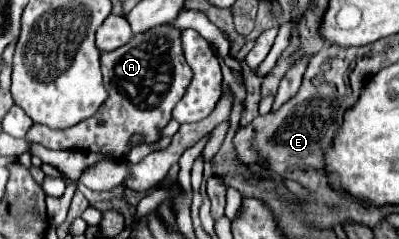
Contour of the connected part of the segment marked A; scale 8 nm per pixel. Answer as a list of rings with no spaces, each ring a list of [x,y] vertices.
[[[173,23],[157,25],[147,33],[135,35],[127,45],[103,53],[101,71],[109,99],[95,117],[67,127],[65,131],[53,131],[34,123],[25,139],[47,149],[111,153],[115,161],[121,161],[131,151],[129,141],[133,135],[141,135],[145,143],[157,143],[161,139],[161,131],[169,123],[173,107],[181,101],[193,79],[193,71],[187,65],[181,47],[181,29]]]

